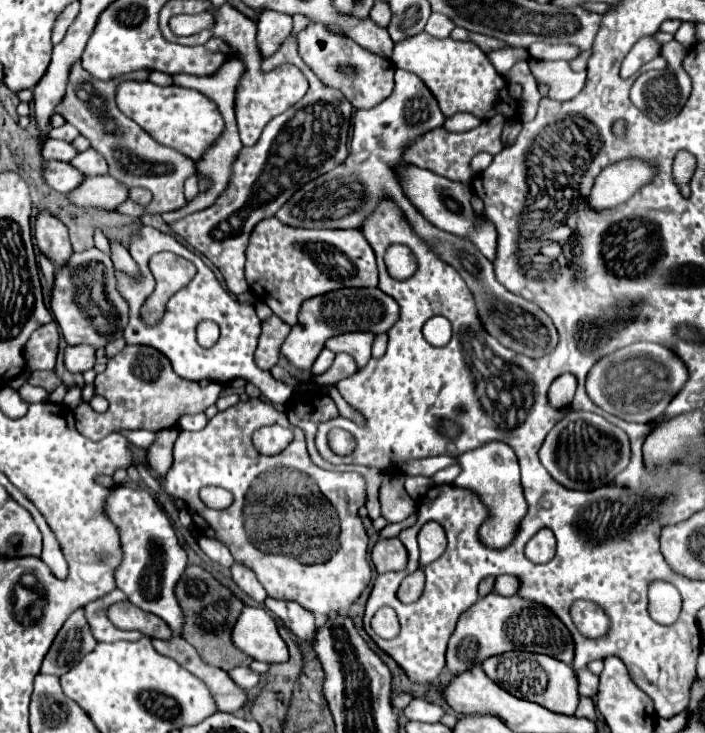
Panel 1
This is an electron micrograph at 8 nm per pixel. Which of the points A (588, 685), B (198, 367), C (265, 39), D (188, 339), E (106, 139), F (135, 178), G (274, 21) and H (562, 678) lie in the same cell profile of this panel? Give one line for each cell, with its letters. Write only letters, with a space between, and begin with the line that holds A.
A
B D
C G
E F
H

